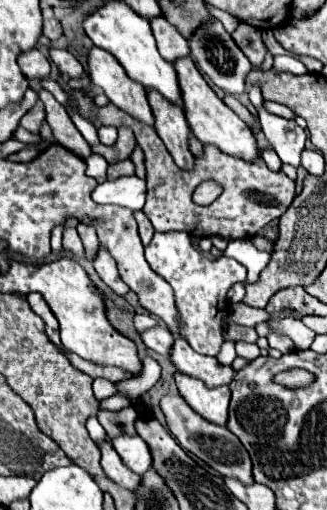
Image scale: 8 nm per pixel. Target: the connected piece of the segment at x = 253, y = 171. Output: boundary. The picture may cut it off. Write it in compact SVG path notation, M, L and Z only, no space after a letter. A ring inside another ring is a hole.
M44 79L42 87L46 91L50 91L56 97L56 101L62 103L64 107L70 101L74 101L78 113L88 121L90 121L90 117L98 117L98 121L102 121L102 125L114 125L114 127L128 125L134 131L138 147L144 151L144 157L146 157L148 197L146 197L146 205L144 205L142 211L152 221L156 231L186 231L192 237L220 235L226 241L252 239L254 235L260 233L260 229L264 225L268 225L270 221L282 217L282 213L286 213L292 199L296 197L294 181L288 179L284 173L272 173L266 167L266 163L262 161L262 157L252 161L252 163L246 163L246 161L242 161L238 157L230 157L230 155L222 153L214 145L206 145L204 147L204 157L196 159L194 171L182 171L182 169L178 169L174 165L174 161L168 155L168 151L164 149L164 143L158 137L158 133L152 127L136 121L134 117L130 117L128 113L124 113L116 105L108 103L106 107L98 107L80 89L74 89L72 93L66 93L60 87L60 83L52 81L52 79ZM202 181L216 181L224 189L222 195L212 205L206 205L206 207L196 205L192 201L192 193Z

